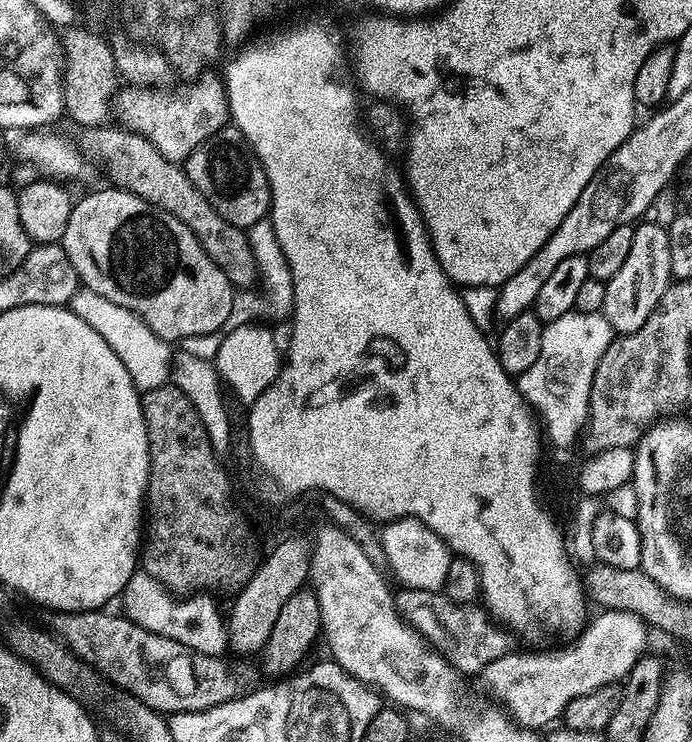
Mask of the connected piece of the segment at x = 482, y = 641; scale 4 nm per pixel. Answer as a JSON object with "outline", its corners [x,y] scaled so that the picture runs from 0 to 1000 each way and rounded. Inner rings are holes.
{"outline":[[[587,791],[577,796],[571,799],[571,811],[578,829],[666,908],[681,903],[682,895],[676,889],[707,895],[737,877],[734,857],[728,853],[733,850],[698,818],[688,819],[686,813],[659,814],[636,798]]]}

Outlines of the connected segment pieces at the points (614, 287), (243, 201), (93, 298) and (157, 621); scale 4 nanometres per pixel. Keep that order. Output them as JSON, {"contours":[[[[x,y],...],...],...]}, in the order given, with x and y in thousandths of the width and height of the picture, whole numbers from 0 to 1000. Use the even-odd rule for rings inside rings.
{"contours":[[[[921,301],[916,306],[916,326],[910,332],[910,344],[893,363],[893,369],[876,380],[876,407],[873,427],[882,434],[886,449],[906,450],[922,445],[934,429],[951,412],[957,396],[974,373],[968,358],[968,321],[965,310],[957,302]]],[[[327,170],[315,175],[308,183],[298,186],[292,197],[280,201],[272,209],[269,230],[275,245],[298,264],[303,276],[327,299],[357,310],[367,305],[367,299],[389,290],[393,257],[387,249],[384,229],[340,170]]],[[[120,385],[111,387],[104,398],[101,414],[107,423],[113,423],[113,429],[118,429],[118,434],[124,434],[124,439],[133,441],[140,450],[147,450],[153,466],[159,466],[159,472],[171,477],[176,493],[182,493],[182,504],[188,504],[198,526],[211,530],[244,516],[250,470],[244,460],[228,456],[228,450],[223,450],[223,445],[217,445],[217,439],[211,439],[211,434],[205,434],[199,423],[182,418],[182,412],[171,412],[171,407],[159,407],[159,402],[147,402],[147,396],[136,396],[136,391]]],[[[198,768],[176,799],[181,819],[178,823],[195,841],[227,852],[230,857],[244,857],[249,863],[257,864],[269,876],[277,877],[279,873],[283,879],[318,881],[309,879],[325,877],[329,873],[327,836],[321,825],[318,830],[311,811],[301,803],[305,802],[277,801],[270,806],[256,806],[220,776],[212,776],[205,768]]]]}

